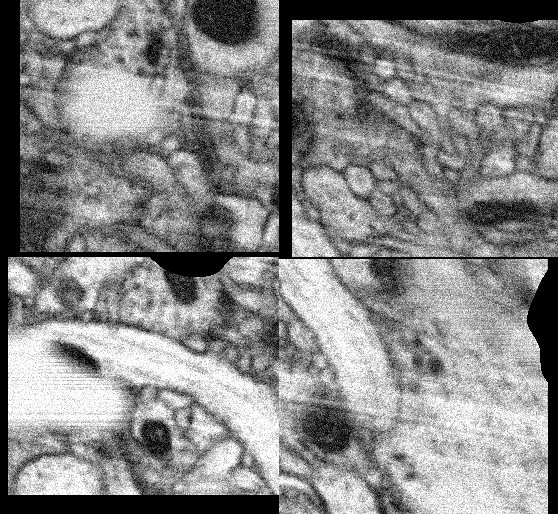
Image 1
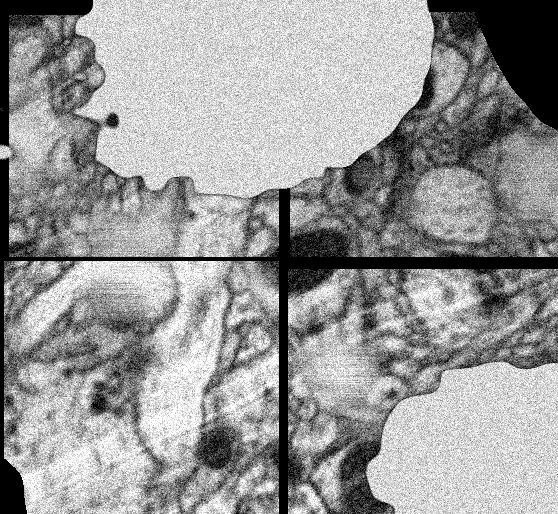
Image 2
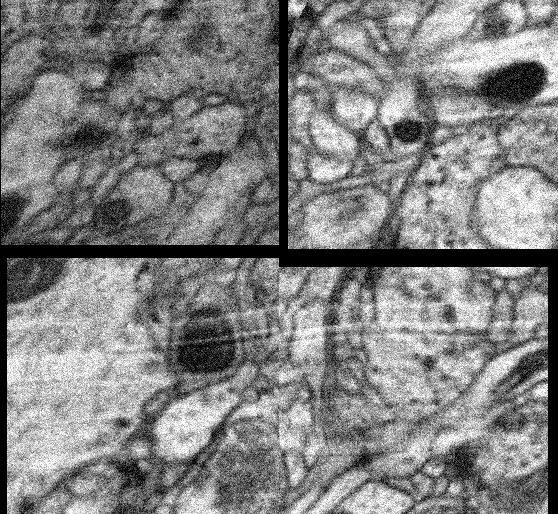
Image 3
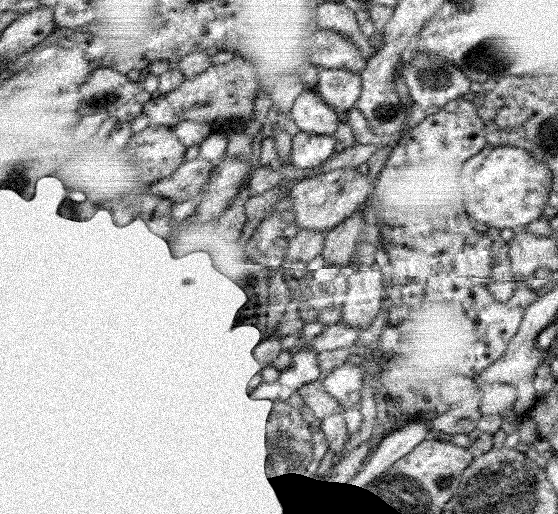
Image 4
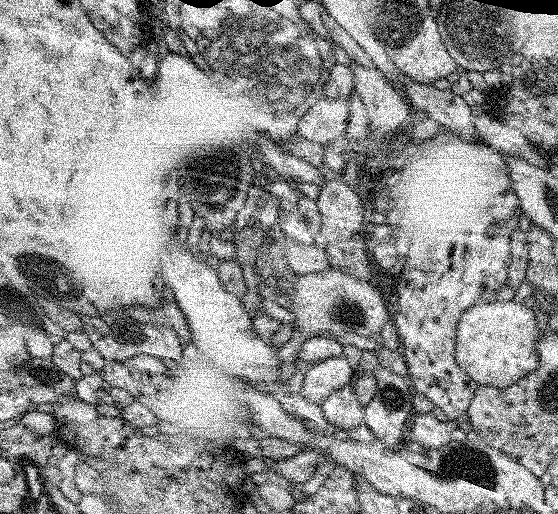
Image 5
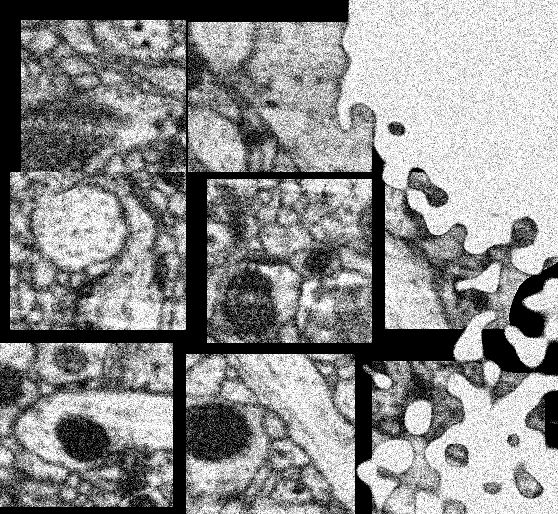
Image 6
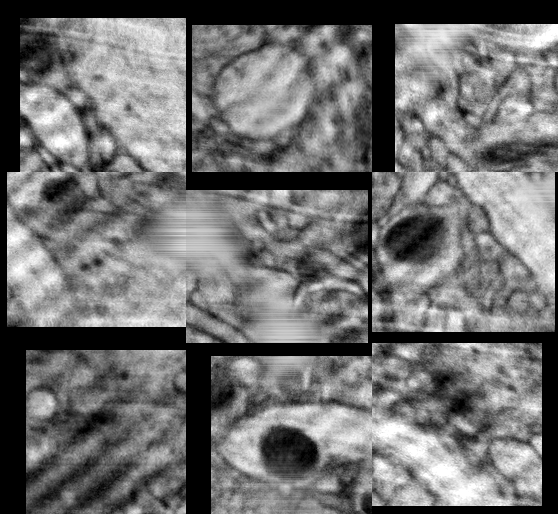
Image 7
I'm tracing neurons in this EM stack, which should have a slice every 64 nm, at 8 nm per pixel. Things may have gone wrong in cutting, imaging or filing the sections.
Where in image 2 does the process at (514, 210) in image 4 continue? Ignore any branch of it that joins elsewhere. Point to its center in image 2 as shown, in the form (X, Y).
(454, 203)

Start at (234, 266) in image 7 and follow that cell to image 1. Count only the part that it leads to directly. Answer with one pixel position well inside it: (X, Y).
(187, 170)

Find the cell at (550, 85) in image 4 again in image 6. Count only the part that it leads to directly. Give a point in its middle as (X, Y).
(25, 198)

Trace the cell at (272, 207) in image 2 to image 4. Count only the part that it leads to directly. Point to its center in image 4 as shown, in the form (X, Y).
(311, 115)

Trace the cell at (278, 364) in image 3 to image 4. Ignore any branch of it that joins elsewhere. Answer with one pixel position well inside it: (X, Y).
(335, 336)

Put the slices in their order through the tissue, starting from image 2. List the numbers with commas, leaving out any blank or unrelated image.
2, 6, 1, 7, 5, 3, 4

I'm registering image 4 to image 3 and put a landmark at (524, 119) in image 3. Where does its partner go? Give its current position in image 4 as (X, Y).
(499, 94)

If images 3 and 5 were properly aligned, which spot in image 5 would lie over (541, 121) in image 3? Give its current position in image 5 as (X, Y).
(505, 434)

